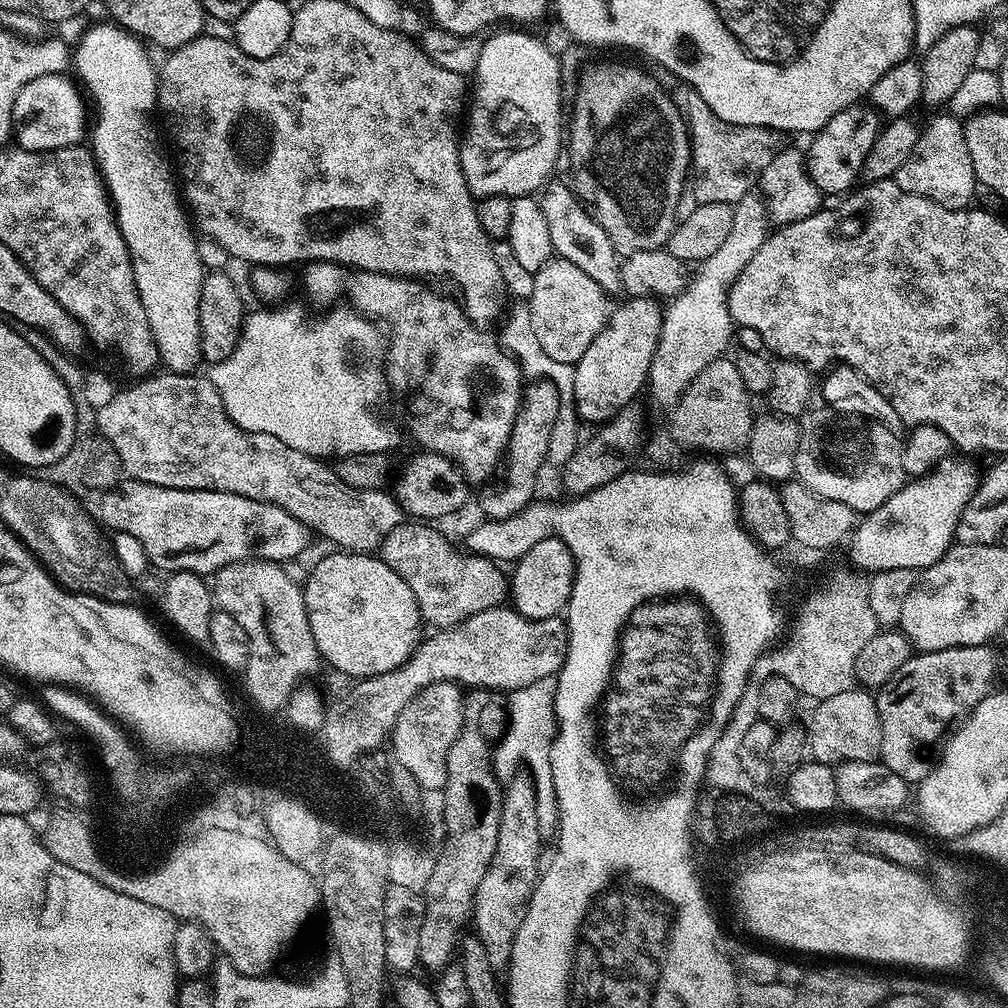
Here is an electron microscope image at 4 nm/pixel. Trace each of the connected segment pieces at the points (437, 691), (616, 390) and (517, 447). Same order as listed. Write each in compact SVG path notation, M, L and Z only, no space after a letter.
M451 682L442 684L431 684L429 688L424 688L416 695L413 700L406 705L399 714L396 715L396 724L392 728L390 737L390 745L392 744L392 752L395 763L401 764L414 774L414 779L418 782L418 786L425 793L439 793L446 786L446 778L448 777L448 755L450 754L450 746L458 738L458 734L463 726L464 701L462 692L457 685Z
M628 298L620 309L613 311L609 315L608 323L604 329L598 334L598 338L594 338L594 342L590 342L586 354L582 354L582 358L576 361L572 372L572 400L576 403L576 412L584 420L589 420L592 426L599 426L606 420L612 419L617 412L623 408L629 407L633 403L632 400L636 395L645 391L648 383L648 371L652 365L654 358L654 350L656 343L660 337L660 327L664 321L664 314L659 304L652 298Z
M536 378L529 383L533 383L529 388L527 385L523 389L520 409L508 439L506 463L503 465L504 477L495 481L496 488L480 496L480 508L488 520L508 519L533 503L536 479L540 476L540 467L548 456L548 447L552 444L552 435L555 434L556 423L560 420L560 392L550 381L548 378Z

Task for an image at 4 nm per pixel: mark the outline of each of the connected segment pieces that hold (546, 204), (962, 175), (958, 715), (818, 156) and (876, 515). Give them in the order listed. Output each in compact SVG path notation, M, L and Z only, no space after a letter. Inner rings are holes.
M549 183L543 189L544 197L539 197L538 203L546 218L546 226L550 229L553 253L561 260L574 262L578 270L586 270L586 274L590 274L590 278L594 278L594 282L598 282L598 286L602 286L604 292L619 293L621 291L620 265L622 260L616 247L610 242L606 230L598 226L596 219L588 213L587 208L580 203L576 193L567 183L551 184Z
M936 115L929 119L926 124L929 133L924 141L920 143L921 147L928 148L929 156L920 156L914 154L906 162L902 162L902 167L898 169L894 177L896 184L902 186L910 194L918 194L930 198L947 208L966 208L973 203L972 195L978 189L978 181L974 174L974 162L970 161L970 150L964 152L966 144L960 145L960 136L956 132L963 132L964 125L956 128L951 120L940 120ZM942 140L942 150L932 148Z
M979 644L978 646L962 646L961 648L947 648L946 650L938 650L937 652L916 652L906 662L902 662L902 667L898 669L894 678L890 678L890 682L883 684L875 693L876 705L878 706L878 714L880 715L880 725L882 726L882 746L880 747L880 760L890 770L894 770L894 774L898 774L898 778L902 778L909 786L919 785L920 781L927 778L932 773L932 767L940 761L940 756L944 752L946 741L954 731L954 725L959 726L968 719L968 715L978 706L978 702L982 702L988 697L988 693L993 691L994 684L992 679L996 676L996 652L992 646L988 644Z
M853 106L834 114L826 126L811 137L812 145L806 148L806 163L812 181L825 197L848 192L852 183L861 179L864 163L880 134L881 113L872 106ZM866 107L866 108L864 108Z
M946 458L926 476L909 479L903 488L878 510L867 513L857 523L851 537L852 560L864 574L915 568L923 570L938 562L948 553L954 543L956 523L960 521L962 510L980 486L981 473L971 464L971 459L952 460Z

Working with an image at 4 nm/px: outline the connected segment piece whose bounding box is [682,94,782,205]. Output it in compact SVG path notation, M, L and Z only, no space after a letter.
M693 95L690 106L682 115L688 125L688 138L692 149L690 161L690 187L698 204L722 202L736 204L745 194L757 187L760 173L773 160L782 147L781 133L771 128L738 125L726 122L706 106L701 96Z

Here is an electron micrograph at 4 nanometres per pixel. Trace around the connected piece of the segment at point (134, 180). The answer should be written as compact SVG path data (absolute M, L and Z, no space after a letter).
M107 23L94 25L74 44L74 72L76 68L80 75L79 83L91 107L96 107L96 125L93 123L90 128L90 151L96 158L96 165L100 167L101 176L104 177L104 187L108 190L120 233L132 259L136 289L142 298L146 318L150 322L160 364L169 372L192 374L199 369L196 367L201 367L202 364L198 306L206 270L202 262L198 262L197 237L192 236L194 228L186 215L173 169L172 172L168 169L168 164L156 145L156 136L152 133L152 111L155 113L158 108L158 72L154 64L152 68L152 60L147 52L149 49L119 24Z

